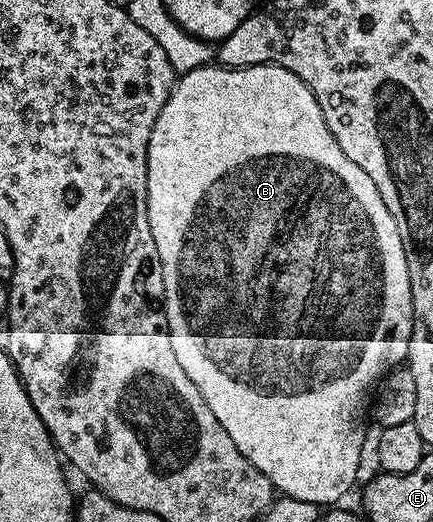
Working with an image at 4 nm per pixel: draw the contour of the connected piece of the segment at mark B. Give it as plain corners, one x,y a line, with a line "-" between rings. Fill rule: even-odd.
254,64
248,68
224,68
222,66
201,66
192,72
182,73
175,81
175,89
169,94
161,114
157,114
157,122
153,126
153,134
149,138
149,154
147,155
149,166
149,194
147,195
147,209
149,210
149,230
153,230
153,242
157,242
157,254
161,258
163,267
163,299
161,301
167,314
167,333
171,335
173,351
177,354
177,362
181,362
181,370
189,374
193,386
201,390
201,398
209,402
209,410
213,410
213,418
221,422
225,434
233,438
233,446
269,478
271,487
282,495
292,496
301,502
313,502
320,506
331,506
339,500
355,484
359,476
359,463
363,460
363,443
367,440
367,420
369,424
369,397
379,381
391,371
400,367
407,359
409,350
409,338
411,337
411,287
409,286
409,266
405,262
405,246
401,246
401,234
397,234
397,222
393,222
393,214
389,214
389,206
381,202
381,194
377,194
377,186
373,186
373,178
357,166
337,146
337,138
329,130
325,122
325,114
321,114
321,106
317,106
317,98
289,70
285,70
276,64

